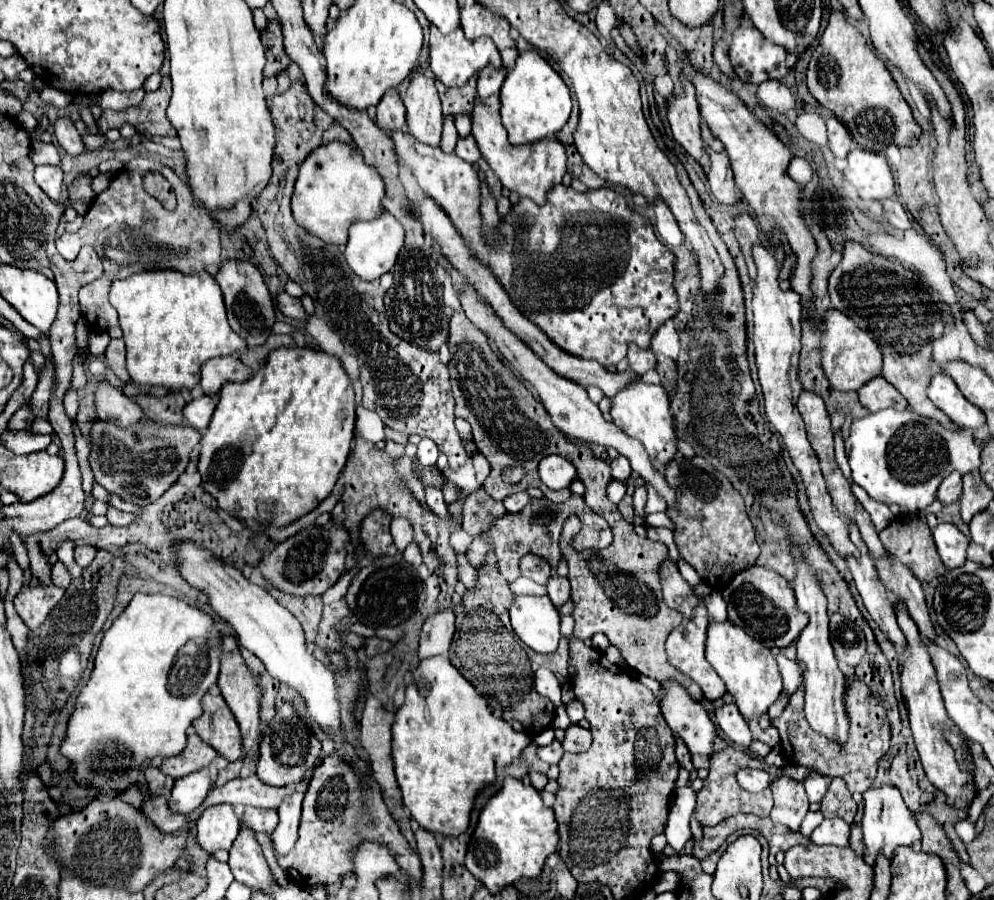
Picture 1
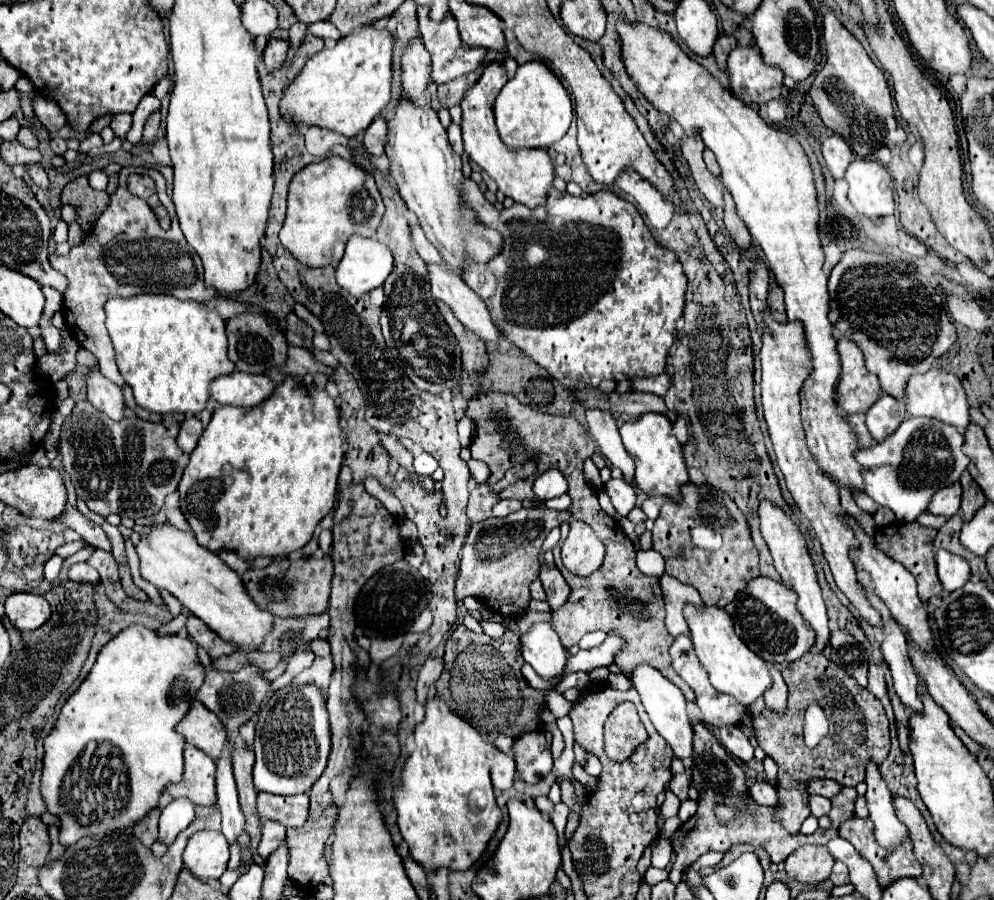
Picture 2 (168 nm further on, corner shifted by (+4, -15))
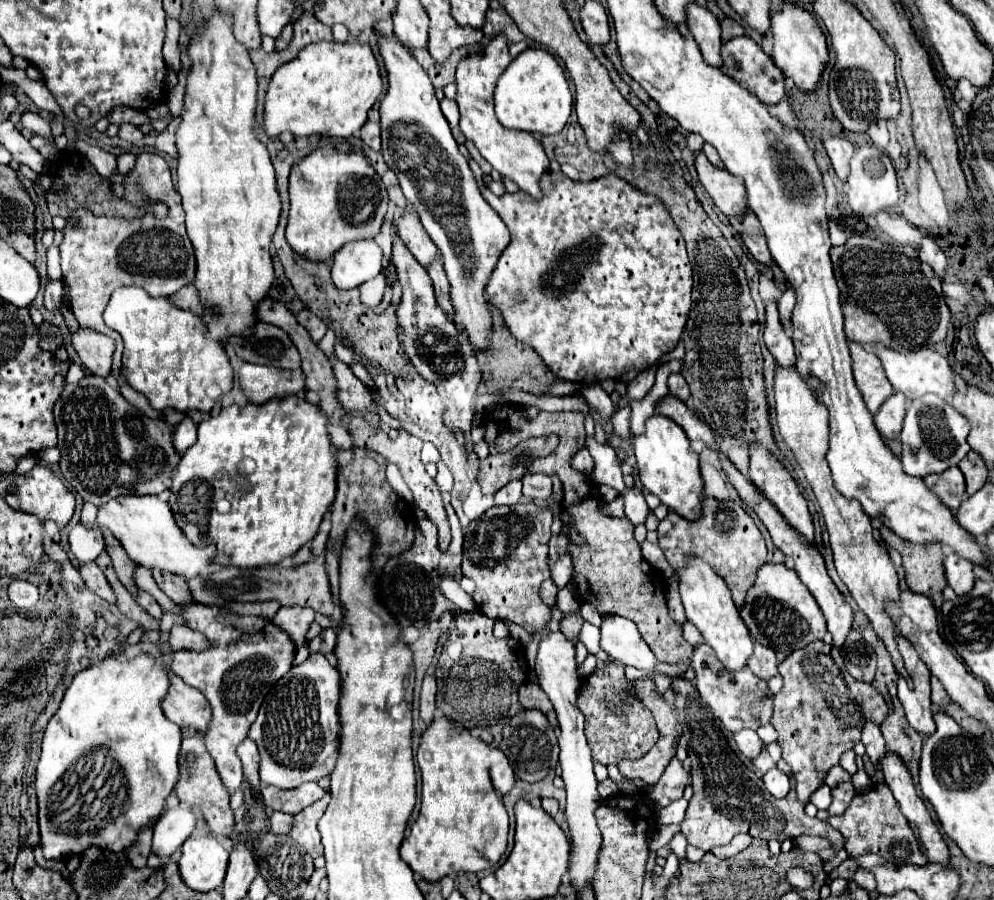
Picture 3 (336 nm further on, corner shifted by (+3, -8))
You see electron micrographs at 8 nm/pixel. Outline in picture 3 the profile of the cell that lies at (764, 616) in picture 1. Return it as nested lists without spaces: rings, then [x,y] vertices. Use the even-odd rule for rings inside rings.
[[[765,563],[759,567],[757,581],[747,591],[745,605],[739,609],[739,615],[743,617],[751,637],[761,645],[771,647],[775,653],[779,653],[779,657],[787,657],[789,653],[823,639],[827,631],[823,613],[809,589],[799,581],[793,569],[787,569],[781,563]]]

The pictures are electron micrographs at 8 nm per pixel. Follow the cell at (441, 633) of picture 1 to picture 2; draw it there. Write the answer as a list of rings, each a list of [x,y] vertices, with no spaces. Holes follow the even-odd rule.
[[[428,658],[424,662],[424,666],[420,668],[420,676],[418,676],[418,686],[416,686],[416,694],[418,694],[418,702],[426,704],[430,688],[434,686],[434,682],[438,680],[438,676],[442,674],[442,660],[440,658]]]

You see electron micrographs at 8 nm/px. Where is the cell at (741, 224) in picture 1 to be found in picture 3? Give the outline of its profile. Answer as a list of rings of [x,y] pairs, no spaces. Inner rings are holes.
[[[767,301],[765,303],[765,331],[763,339],[771,355],[775,357],[777,363],[781,365],[793,365],[795,363],[795,353],[793,353],[793,339],[785,333],[781,321],[779,321],[779,311],[777,303]]]

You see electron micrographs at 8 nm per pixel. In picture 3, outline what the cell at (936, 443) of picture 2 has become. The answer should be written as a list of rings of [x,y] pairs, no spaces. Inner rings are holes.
[[[927,395],[927,397],[921,397],[919,401],[911,401],[905,415],[903,429],[899,433],[899,441],[903,445],[903,451],[901,451],[903,471],[923,479],[931,473],[943,473],[951,465],[957,465],[971,451],[967,443],[967,433],[969,433],[967,419],[961,417],[943,399],[935,395]]]

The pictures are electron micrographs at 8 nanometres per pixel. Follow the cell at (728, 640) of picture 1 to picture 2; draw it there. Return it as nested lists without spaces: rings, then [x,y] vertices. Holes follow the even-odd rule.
[[[692,604],[684,606],[684,618],[688,622],[694,650],[702,662],[702,666],[710,674],[710,684],[722,692],[734,696],[744,706],[750,706],[758,696],[766,692],[770,686],[770,672],[768,662],[764,662],[760,656],[756,656],[734,632],[734,622],[730,620],[730,614],[722,608],[714,606],[702,606],[696,608]]]

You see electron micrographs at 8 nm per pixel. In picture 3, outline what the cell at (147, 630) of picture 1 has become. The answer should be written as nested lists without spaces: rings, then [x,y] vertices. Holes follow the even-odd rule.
[[[147,641],[123,645],[121,651],[113,651],[95,667],[79,671],[67,687],[59,711],[47,723],[35,779],[45,859],[65,859],[71,853],[81,853],[87,845],[125,849],[135,841],[135,833],[139,833],[147,821],[157,821],[153,853],[159,857],[171,857],[193,833],[195,815],[191,807],[179,805],[165,811],[165,799],[179,779],[177,759],[183,733],[163,715],[161,705],[169,693],[169,679],[167,669],[161,663],[155,663],[155,655],[151,653],[153,649],[155,645]]]

